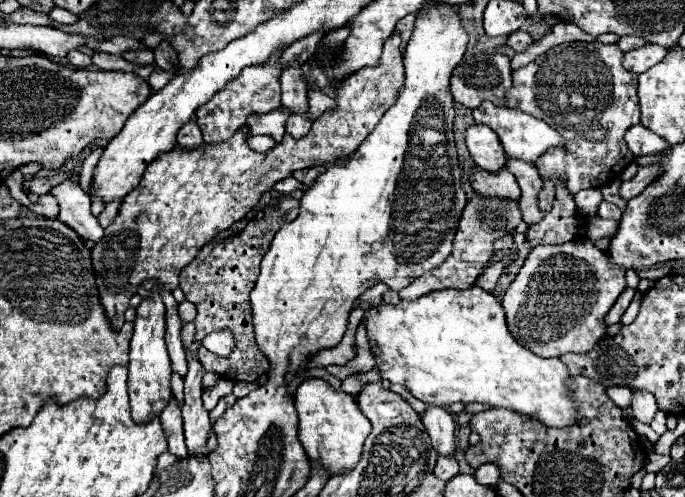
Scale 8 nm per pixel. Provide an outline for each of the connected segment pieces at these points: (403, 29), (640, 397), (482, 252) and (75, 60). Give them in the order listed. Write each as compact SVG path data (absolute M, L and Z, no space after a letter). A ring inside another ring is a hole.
M410 14L410 16L402 18L402 20L400 20L400 24L398 24L398 26L396 26L396 30L394 30L394 32L396 32L396 34L400 34L400 38L402 38L402 43L400 46L400 50L402 52L404 52L406 48L412 28L414 28L414 20L416 20L416 14Z
M632 390L632 410L634 410L634 418L650 424L654 414L658 412L658 404L656 398L650 392L642 392L642 390Z
M476 194L468 200L466 208L462 210L462 220L458 224L458 232L454 238L454 250L452 254L436 268L428 270L420 278L416 278L410 286L400 290L402 300L416 300L424 294L444 290L444 288L470 288L474 286L478 274L486 268L494 254L494 242L506 234L514 234L516 226L522 222L522 212L518 208L516 200L498 200L490 196Z
M74 50L74 52L68 52L68 54L66 54L66 60L68 60L68 62L72 64L72 66L76 66L76 68L88 68L88 66L92 64L90 56L82 54L80 50Z

